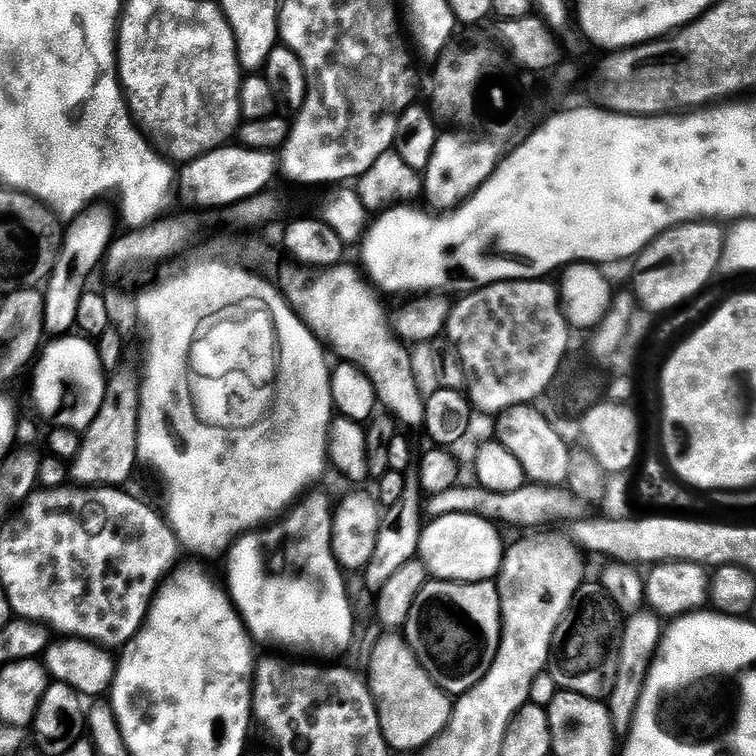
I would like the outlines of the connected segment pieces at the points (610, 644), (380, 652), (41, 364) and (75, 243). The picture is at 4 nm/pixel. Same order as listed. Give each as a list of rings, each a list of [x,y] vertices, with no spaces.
[[[581,583],[580,589],[574,594],[562,622],[558,622],[562,630],[558,633],[558,650],[552,650],[548,656],[547,675],[552,677],[557,689],[566,692],[577,692],[595,700],[607,697],[616,685],[618,674],[618,658],[620,657],[620,634],[622,631],[622,616],[613,600],[608,597],[599,583]]]
[[[384,635],[388,636],[378,637],[368,656],[368,689],[372,691],[372,700],[376,703],[382,734],[389,749],[393,753],[415,753],[440,735],[452,716],[453,701],[435,684],[430,674],[422,670],[403,635]]]
[[[80,334],[63,335],[43,345],[42,351],[35,361],[35,368],[36,373],[32,376],[32,400],[36,403],[41,418],[49,420],[49,425],[83,433],[84,429],[90,426],[90,422],[94,422],[104,397],[106,371],[99,358],[97,345],[91,339]]]
[[[89,206],[78,216],[71,217],[69,226],[62,236],[60,253],[56,259],[56,265],[52,275],[46,281],[46,287],[43,289],[44,302],[52,300],[52,292],[56,292],[56,300],[68,300],[68,304],[78,304],[78,298],[89,287],[88,279],[92,276],[92,271],[96,267],[101,267],[102,260],[108,255],[108,249],[114,241],[116,224],[112,221],[112,212],[108,208],[96,208],[98,206]]]

